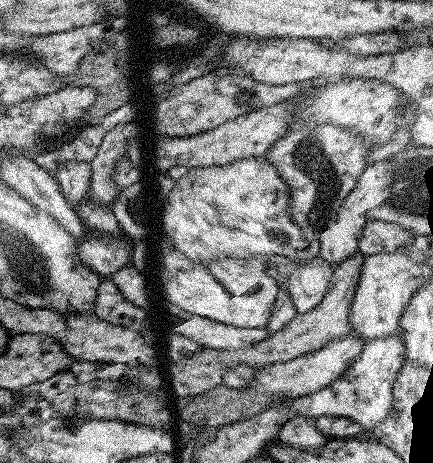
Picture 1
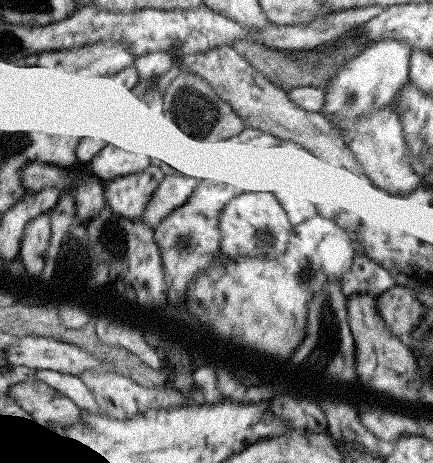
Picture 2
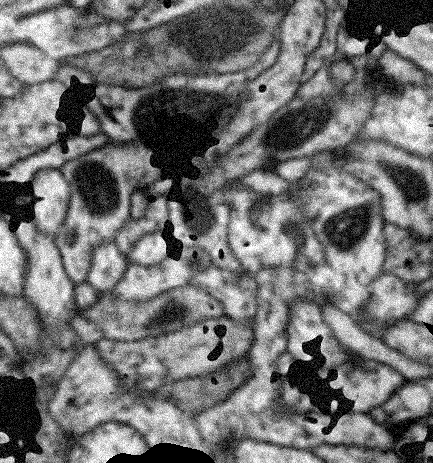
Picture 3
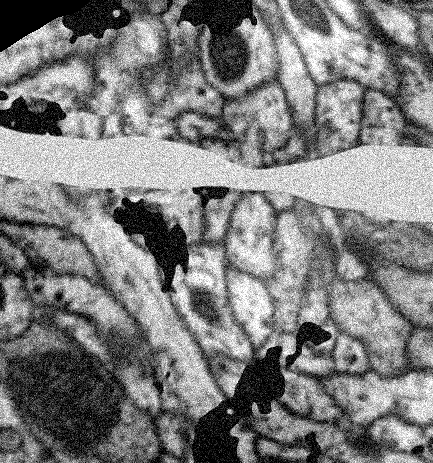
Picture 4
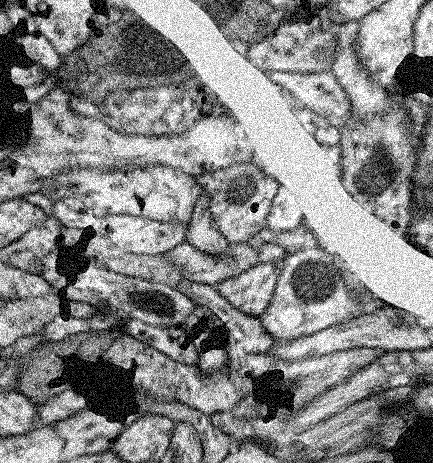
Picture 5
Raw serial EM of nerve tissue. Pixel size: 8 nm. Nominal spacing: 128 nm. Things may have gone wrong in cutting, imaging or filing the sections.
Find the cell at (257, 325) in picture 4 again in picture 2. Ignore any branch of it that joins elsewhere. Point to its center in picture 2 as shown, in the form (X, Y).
(131, 194)

